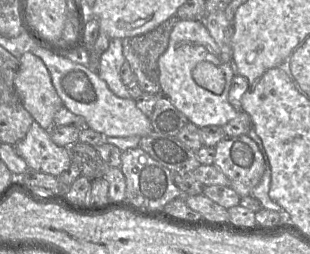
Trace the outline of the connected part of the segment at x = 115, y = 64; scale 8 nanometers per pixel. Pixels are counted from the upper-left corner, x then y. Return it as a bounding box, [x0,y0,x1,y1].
[99,39,129,99]

